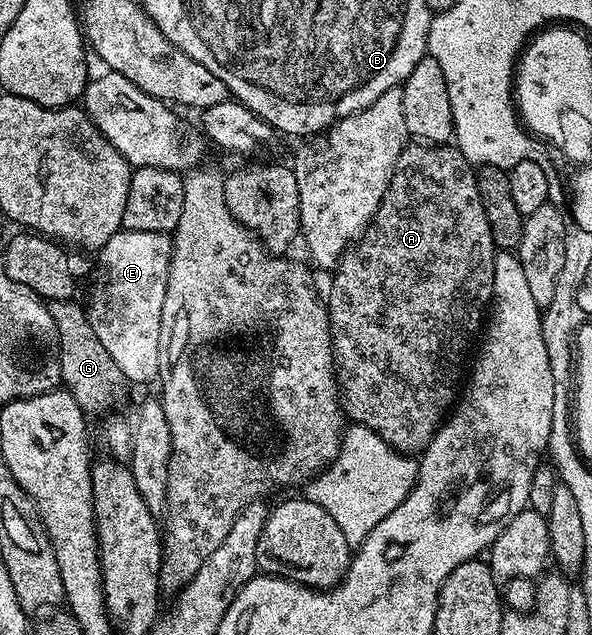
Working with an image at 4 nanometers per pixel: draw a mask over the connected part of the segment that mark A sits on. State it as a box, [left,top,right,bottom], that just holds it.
[328,146,496,454]

